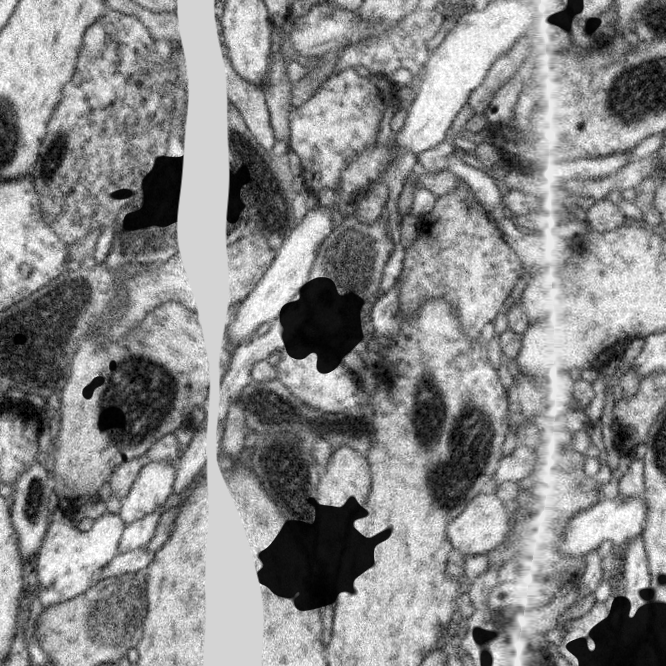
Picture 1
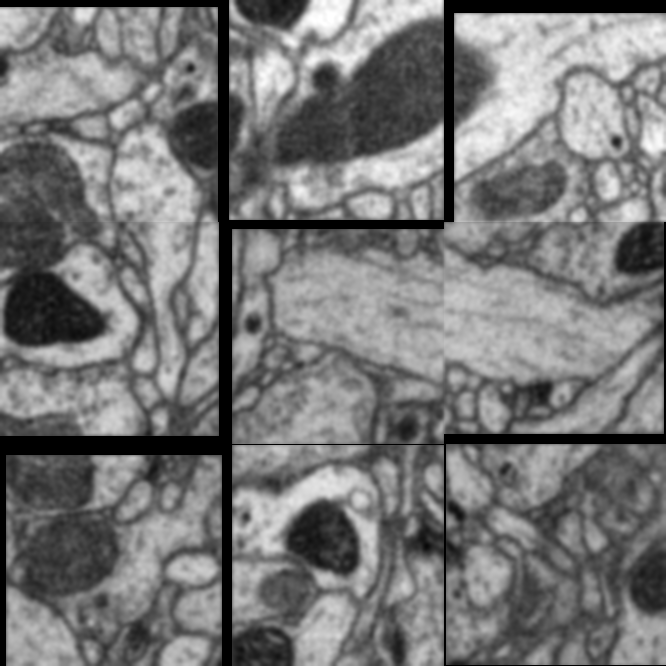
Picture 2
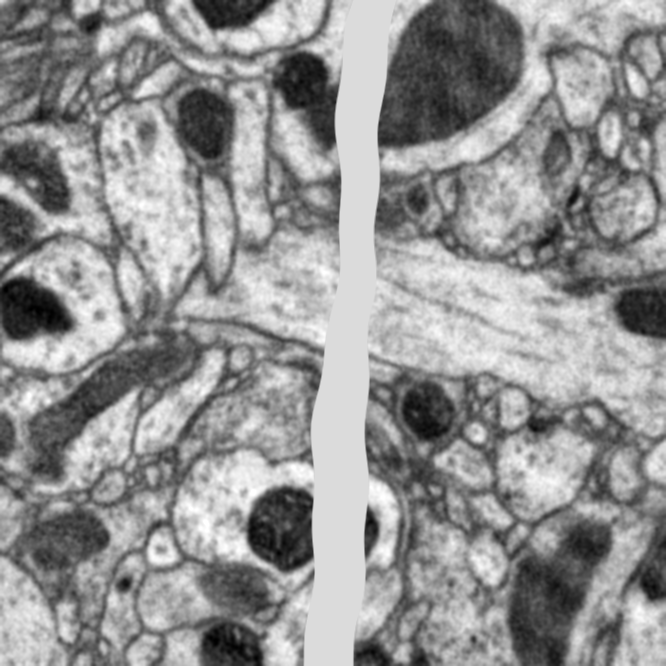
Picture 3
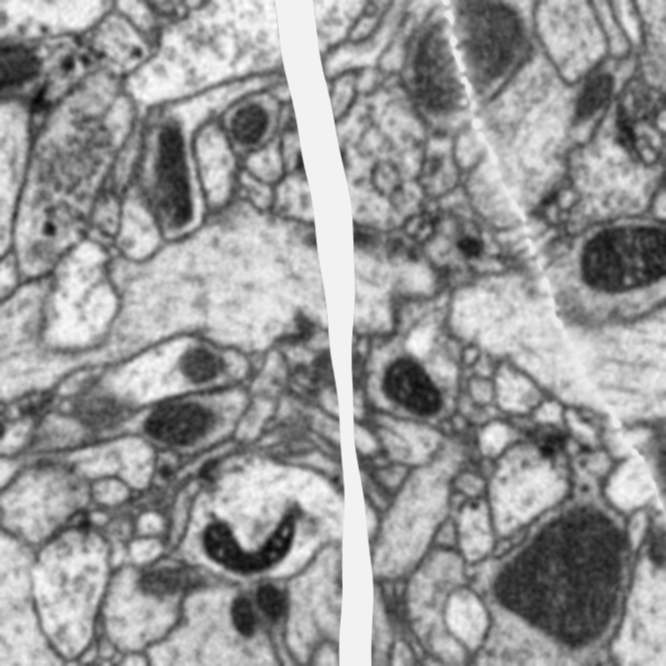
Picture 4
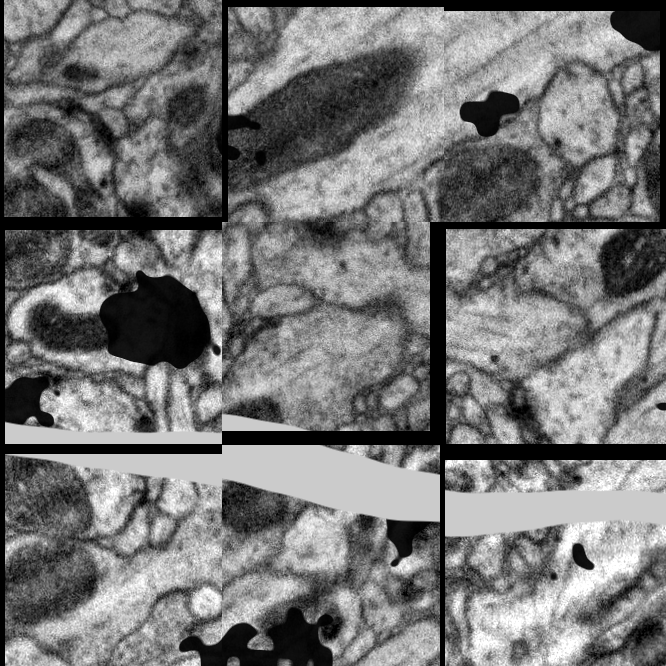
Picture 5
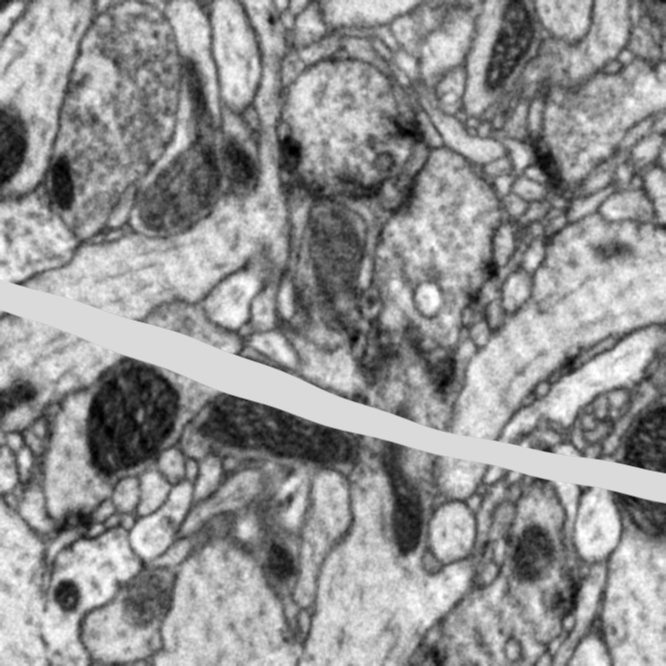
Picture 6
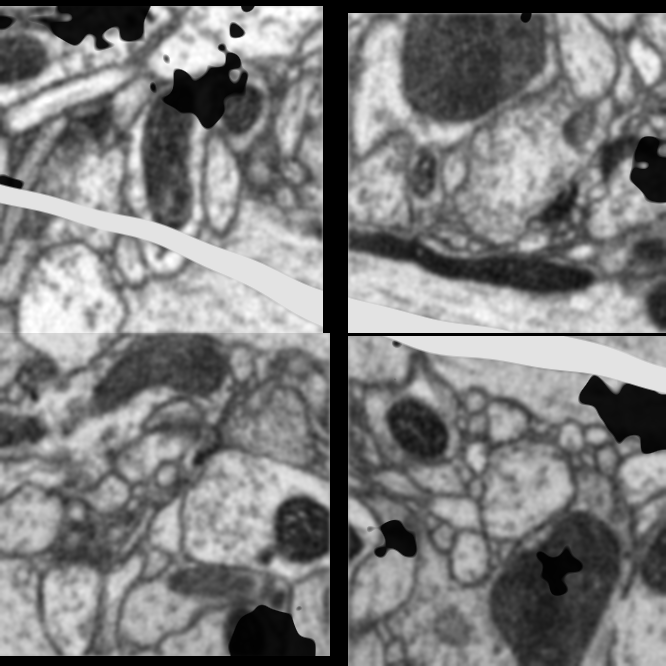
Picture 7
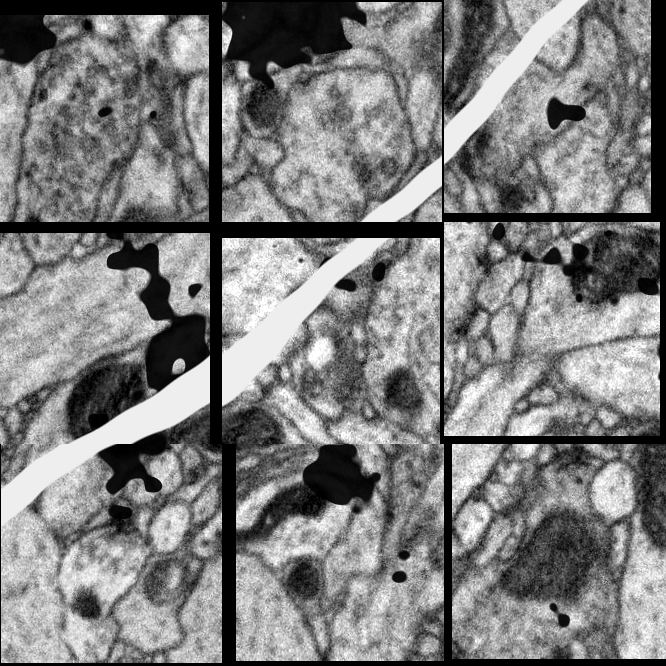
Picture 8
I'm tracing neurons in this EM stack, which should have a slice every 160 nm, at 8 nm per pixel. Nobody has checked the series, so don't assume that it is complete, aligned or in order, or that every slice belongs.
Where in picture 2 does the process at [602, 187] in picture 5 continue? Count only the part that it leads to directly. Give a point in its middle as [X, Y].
[609, 187]

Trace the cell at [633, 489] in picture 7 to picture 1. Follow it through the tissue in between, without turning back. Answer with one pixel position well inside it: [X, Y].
[619, 520]

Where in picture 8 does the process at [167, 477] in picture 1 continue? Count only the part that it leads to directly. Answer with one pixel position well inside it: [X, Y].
[165, 468]

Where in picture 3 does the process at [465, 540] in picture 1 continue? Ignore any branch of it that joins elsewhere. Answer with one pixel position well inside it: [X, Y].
[488, 561]

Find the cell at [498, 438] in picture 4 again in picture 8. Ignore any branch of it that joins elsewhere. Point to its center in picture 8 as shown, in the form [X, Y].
[522, 429]

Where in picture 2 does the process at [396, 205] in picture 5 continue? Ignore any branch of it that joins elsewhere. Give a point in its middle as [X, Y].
[374, 206]

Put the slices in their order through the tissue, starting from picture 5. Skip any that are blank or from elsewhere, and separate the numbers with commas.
5, 2, 3, 7, 4, 8, 6, 1

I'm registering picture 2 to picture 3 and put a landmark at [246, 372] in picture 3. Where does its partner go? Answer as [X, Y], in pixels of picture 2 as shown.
[271, 381]

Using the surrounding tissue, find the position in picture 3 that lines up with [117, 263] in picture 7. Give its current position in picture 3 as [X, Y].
[115, 248]

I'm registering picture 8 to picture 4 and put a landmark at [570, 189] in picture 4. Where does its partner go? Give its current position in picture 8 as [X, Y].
[554, 194]

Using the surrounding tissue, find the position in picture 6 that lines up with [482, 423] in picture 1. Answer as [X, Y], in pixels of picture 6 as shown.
[459, 406]

